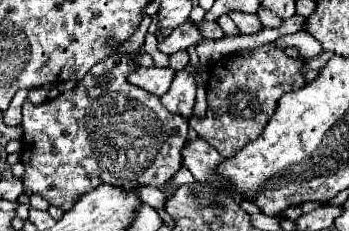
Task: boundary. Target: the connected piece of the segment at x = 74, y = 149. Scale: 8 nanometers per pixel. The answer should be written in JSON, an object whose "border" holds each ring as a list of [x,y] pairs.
{"border":[[[141,53],[109,55],[105,61],[99,61],[83,81],[79,81],[71,91],[59,93],[55,99],[47,99],[39,105],[29,101],[23,103],[23,139],[21,139],[21,163],[25,167],[23,185],[25,191],[41,195],[63,211],[69,211],[71,205],[87,191],[99,187],[101,183],[131,187],[131,185],[155,185],[161,187],[171,175],[181,167],[181,149],[187,141],[189,123],[185,117],[169,113],[153,93],[129,85],[129,73],[137,69],[135,57]]]}

